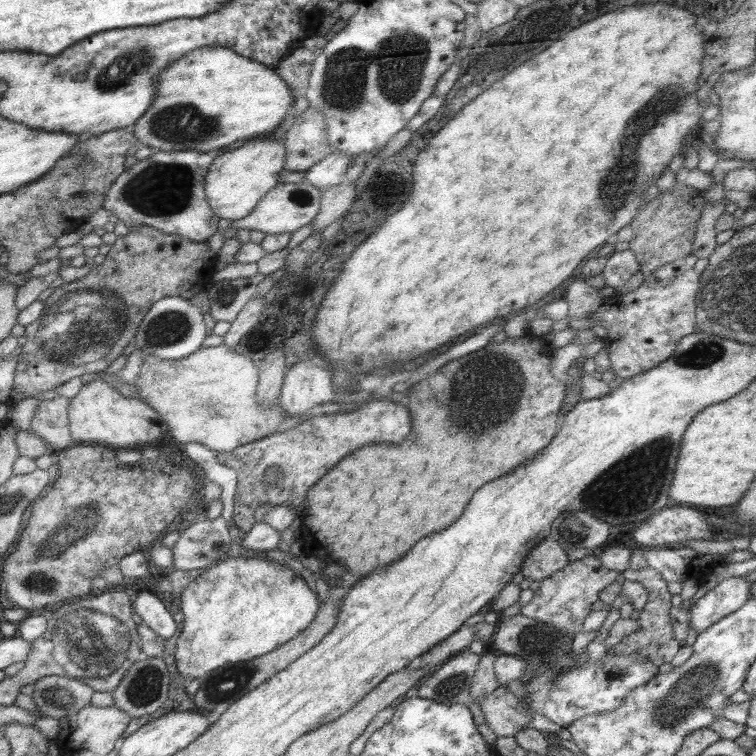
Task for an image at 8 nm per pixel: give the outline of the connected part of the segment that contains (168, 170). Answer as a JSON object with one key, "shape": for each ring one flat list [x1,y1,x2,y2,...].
{"shape":[[153,151,148,157,136,161,125,169,108,188,102,207,130,228,147,226,164,234,181,236,191,242,207,242,217,232,219,218,210,210,204,195,204,178,218,151]]}

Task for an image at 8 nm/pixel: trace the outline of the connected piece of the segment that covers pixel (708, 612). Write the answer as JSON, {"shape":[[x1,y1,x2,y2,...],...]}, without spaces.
{"shape":[[743,577,723,580,698,598,688,611,688,626,698,635,715,621,735,612,749,599,751,583]]}

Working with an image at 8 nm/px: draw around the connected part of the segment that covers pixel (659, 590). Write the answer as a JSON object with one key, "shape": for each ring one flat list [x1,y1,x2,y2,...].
{"shape":[[648,567,639,570,627,568,621,572,621,576,625,580,643,585,647,589,648,599,636,619,638,629,621,642,607,648,607,653,638,654,644,659,650,660,655,667,661,666,665,662,668,663,677,654,679,643,673,638,673,629,670,625,668,610,671,608,669,602,671,594,667,591,666,583,655,570]]}

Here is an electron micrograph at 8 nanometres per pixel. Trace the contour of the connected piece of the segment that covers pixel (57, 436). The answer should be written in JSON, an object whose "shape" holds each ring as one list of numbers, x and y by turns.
{"shape":[[57,395,54,398,39,401,31,417,30,431,41,438,53,452,63,451,77,445,70,436,66,408,70,399]]}

